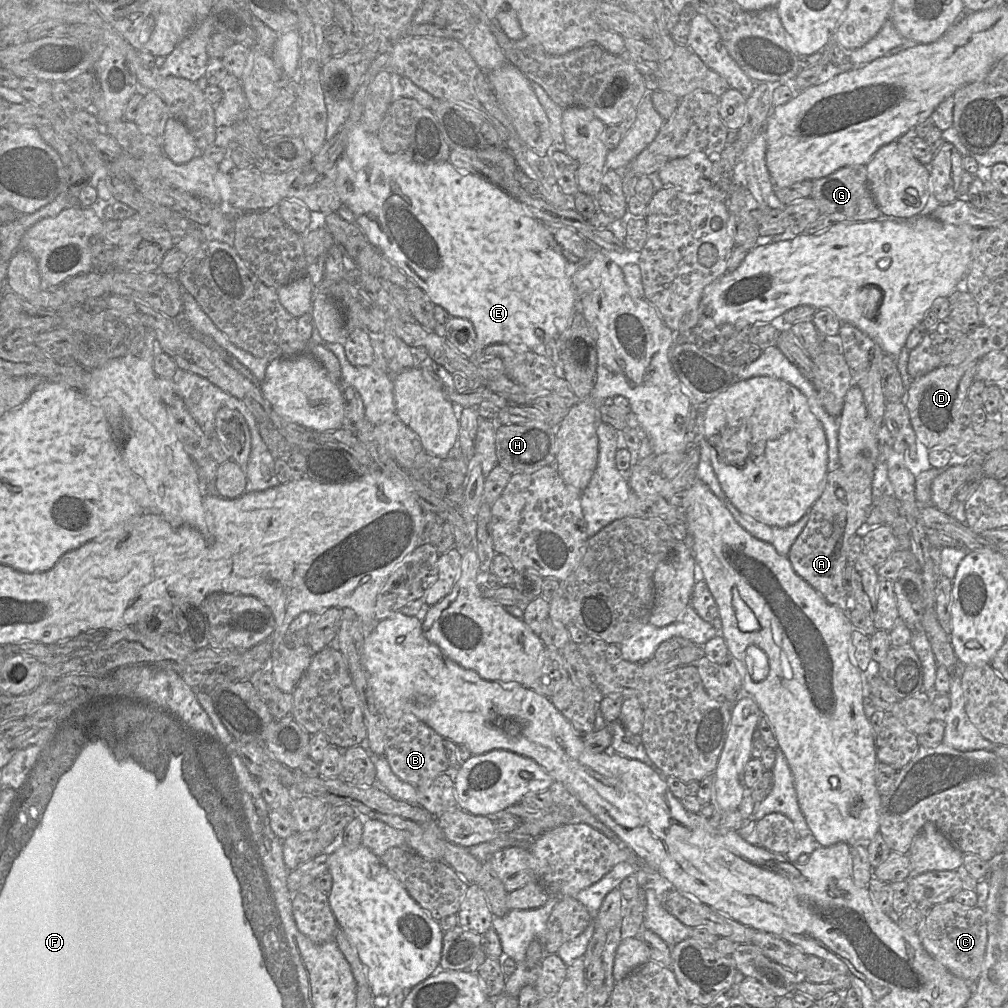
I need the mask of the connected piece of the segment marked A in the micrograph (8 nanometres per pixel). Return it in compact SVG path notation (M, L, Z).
M862 458L860 467L855 470L840 467L828 472L823 492L810 509L809 520L788 554L794 571L830 604L843 611L851 608L851 598L843 586L848 546L873 506L872 481L877 465L875 458Z

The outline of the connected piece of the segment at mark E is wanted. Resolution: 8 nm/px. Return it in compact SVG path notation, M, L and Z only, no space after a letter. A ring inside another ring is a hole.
M362 123L354 125L349 130L344 153L335 166L335 187L342 206L348 207L354 213L355 223L367 240L420 287L433 304L443 307L451 317L464 318L472 323L476 332L476 353L472 356L482 356L484 348L495 343L525 345L530 351L545 356L545 344L551 339L558 338L570 326L574 313L574 293L571 279L566 274L568 260L548 227L529 215L523 205L504 189L485 178L458 170L449 161L422 164L403 156L389 154L383 149L377 133L368 132Z

